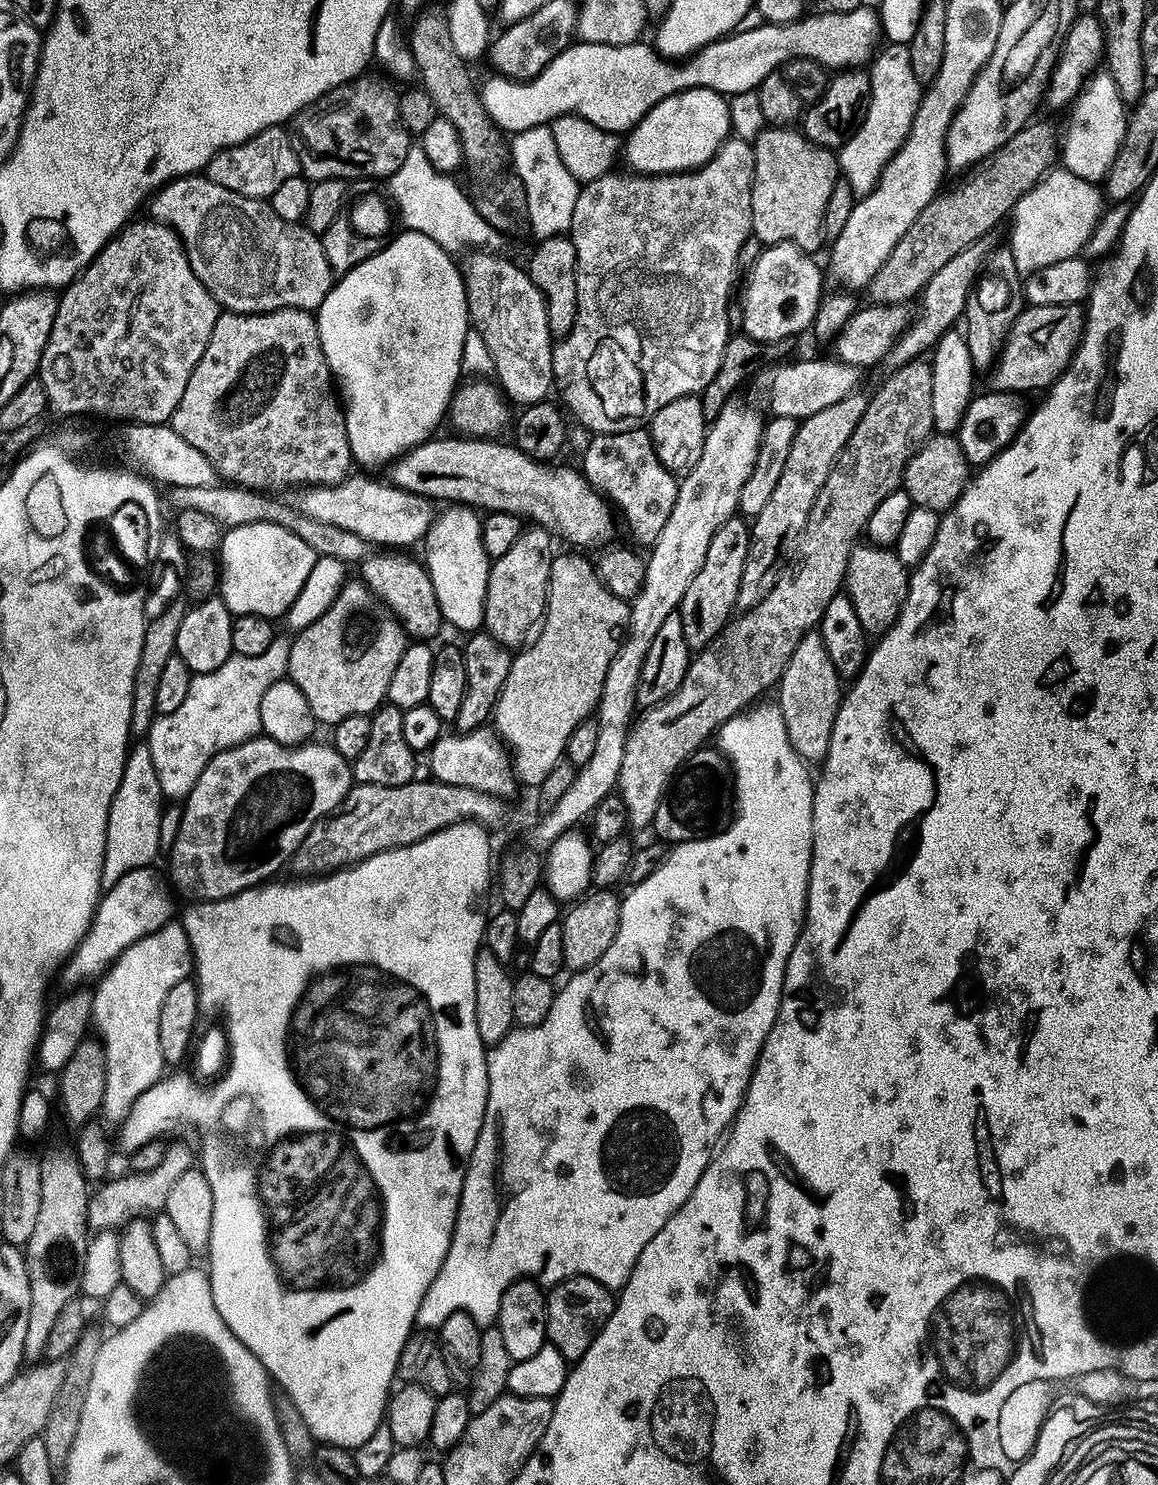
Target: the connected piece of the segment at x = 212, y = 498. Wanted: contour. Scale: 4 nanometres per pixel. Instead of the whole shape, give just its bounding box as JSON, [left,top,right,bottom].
[164,484,370,564]

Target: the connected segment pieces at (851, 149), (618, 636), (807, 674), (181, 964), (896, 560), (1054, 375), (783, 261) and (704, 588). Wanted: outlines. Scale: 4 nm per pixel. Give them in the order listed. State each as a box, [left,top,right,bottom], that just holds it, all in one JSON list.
[[838,44,922,198],[494,550,629,785],[778,631,842,762],[90,922,193,1122],[844,542,909,638],[991,304,1086,394],[743,244,822,343],[678,518,750,649]]

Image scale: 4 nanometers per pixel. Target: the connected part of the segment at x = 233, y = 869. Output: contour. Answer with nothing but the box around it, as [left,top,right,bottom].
[166,734,353,902]

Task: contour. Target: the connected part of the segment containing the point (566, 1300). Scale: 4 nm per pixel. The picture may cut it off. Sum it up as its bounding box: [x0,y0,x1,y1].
[544,1276,613,1362]

